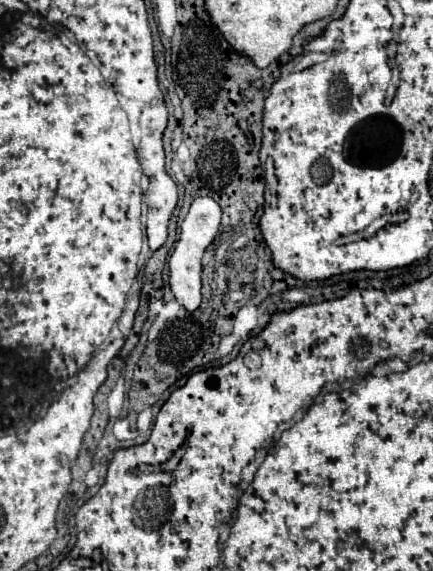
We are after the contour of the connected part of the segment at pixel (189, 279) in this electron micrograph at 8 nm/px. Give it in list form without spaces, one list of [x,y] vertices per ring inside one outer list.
[[[209,196],[195,198],[181,224],[181,238],[169,258],[169,270],[171,270],[169,286],[171,286],[171,292],[177,298],[177,302],[187,312],[195,312],[201,304],[201,259],[207,246],[213,242],[213,238],[219,230],[219,224],[221,224],[221,206]]]

